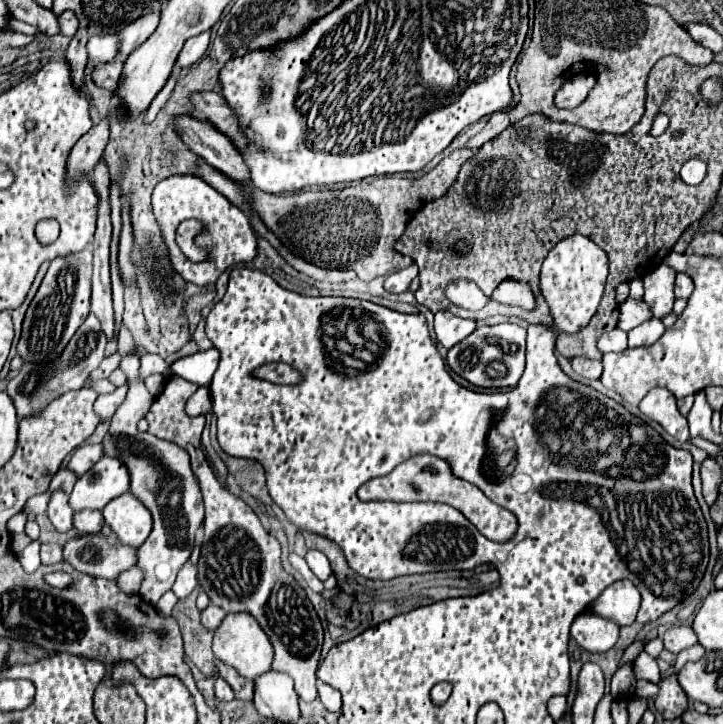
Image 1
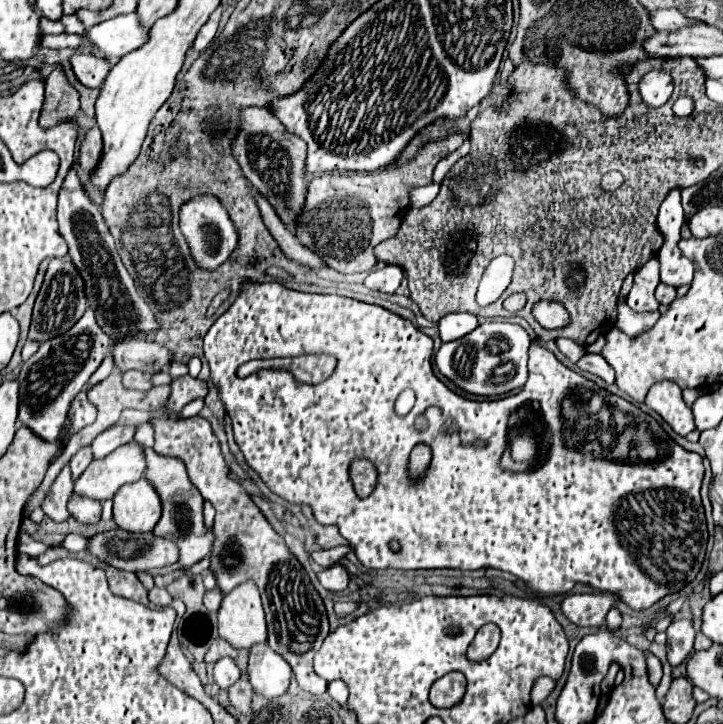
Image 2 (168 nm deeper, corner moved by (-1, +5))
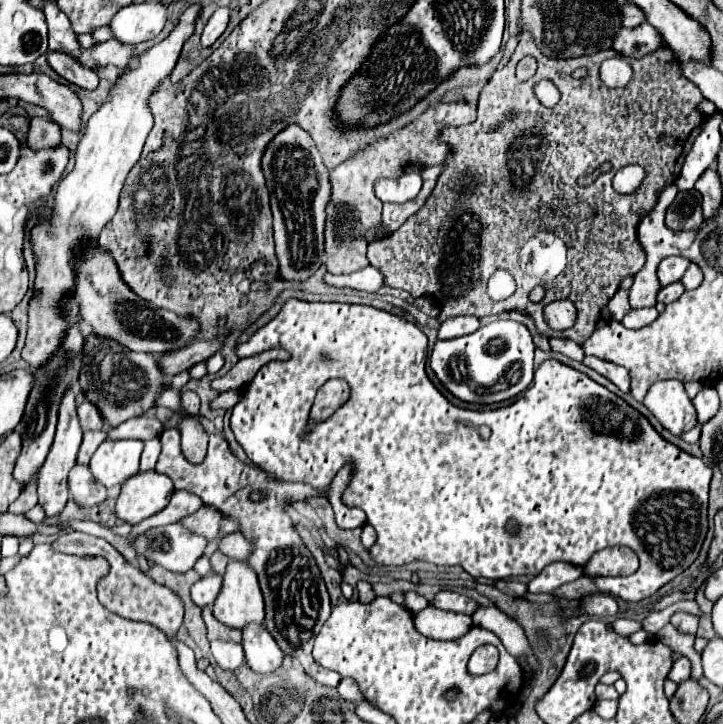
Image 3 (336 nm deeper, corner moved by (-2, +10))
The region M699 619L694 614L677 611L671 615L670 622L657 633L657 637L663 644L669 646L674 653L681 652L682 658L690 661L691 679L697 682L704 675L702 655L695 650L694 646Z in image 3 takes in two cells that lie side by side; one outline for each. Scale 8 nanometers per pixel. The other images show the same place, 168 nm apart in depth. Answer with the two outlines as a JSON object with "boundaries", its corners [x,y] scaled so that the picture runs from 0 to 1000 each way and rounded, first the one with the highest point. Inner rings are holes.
{"boundaries":[[[[936,844],[934,848],[928,849],[927,860],[945,876],[963,877],[967,855],[968,854],[960,851],[960,848],[952,848],[952,845],[947,844]]],[[[923,860],[913,873],[909,874],[909,880],[917,890],[925,892],[932,902],[942,901],[943,909],[949,909],[956,917],[956,938],[965,942],[967,936],[974,932],[971,905],[961,898],[963,884],[961,877],[945,876],[939,873],[931,862]]]]}

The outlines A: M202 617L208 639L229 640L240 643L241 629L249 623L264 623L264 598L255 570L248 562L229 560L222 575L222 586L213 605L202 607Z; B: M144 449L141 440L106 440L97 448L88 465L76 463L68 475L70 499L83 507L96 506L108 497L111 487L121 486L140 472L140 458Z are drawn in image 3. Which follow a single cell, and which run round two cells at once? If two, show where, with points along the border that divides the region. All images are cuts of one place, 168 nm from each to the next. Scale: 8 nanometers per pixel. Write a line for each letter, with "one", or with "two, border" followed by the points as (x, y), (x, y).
A: two, border (210, 606), (211, 612), (220, 621), (230, 627), (240, 629)
B: two, border (88, 465), (92, 475), (108, 490)

